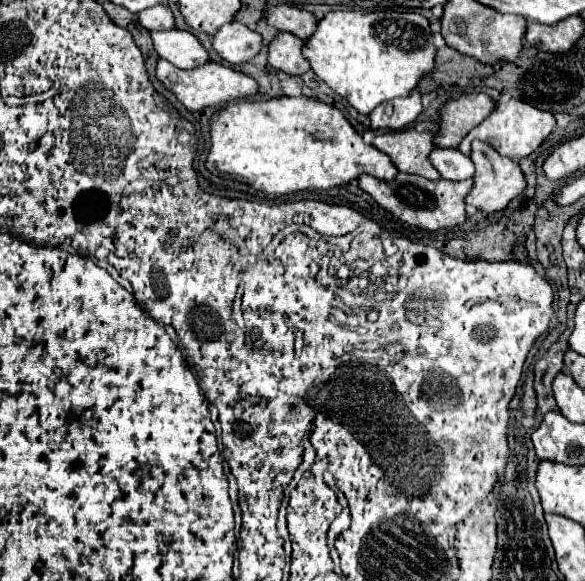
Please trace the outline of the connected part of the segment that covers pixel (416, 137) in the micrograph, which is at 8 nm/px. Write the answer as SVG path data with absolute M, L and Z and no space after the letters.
M416 122L406 130L378 134L372 144L388 154L400 172L440 180L442 176L438 176L438 170L430 164L430 152L436 148L436 132L436 122Z

